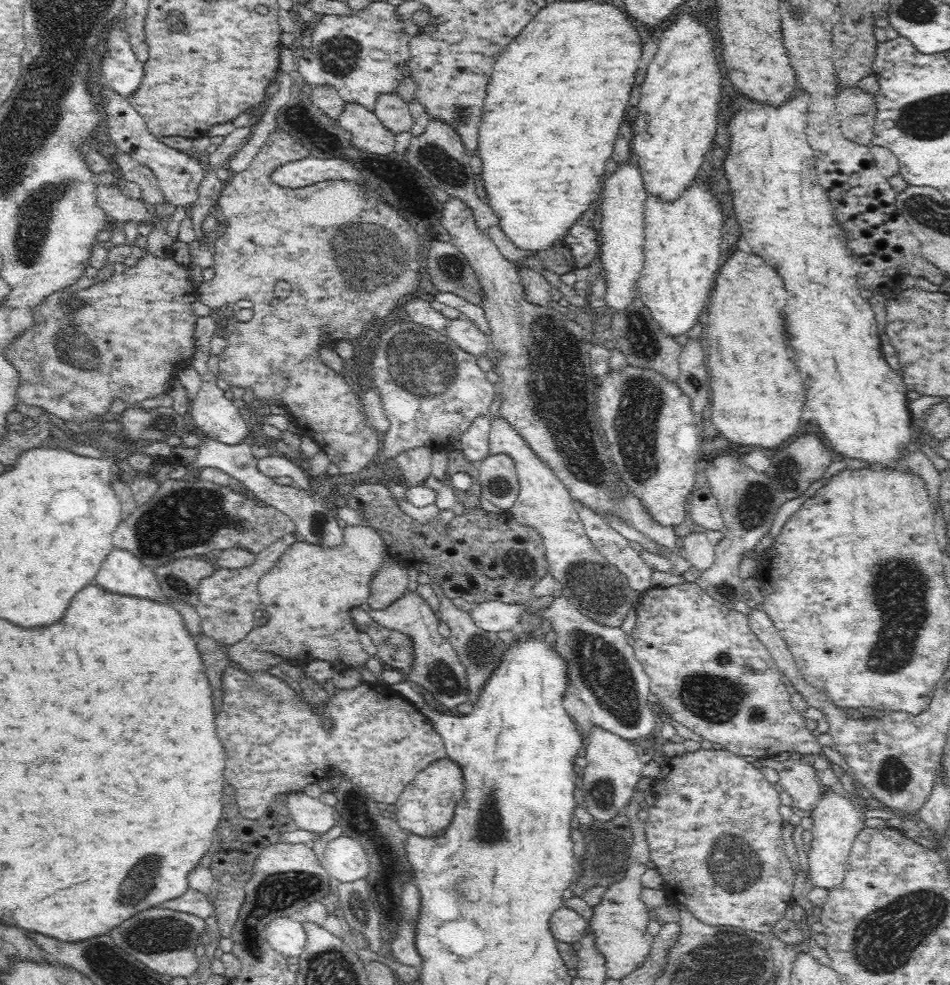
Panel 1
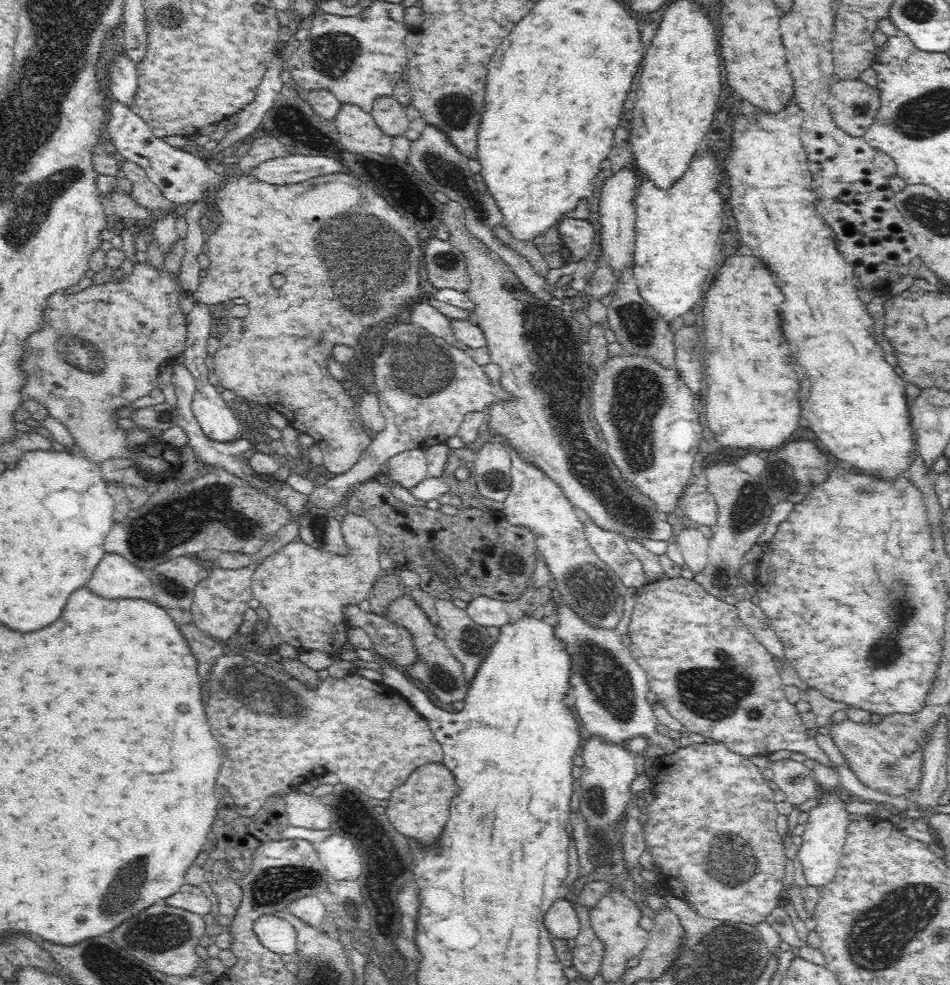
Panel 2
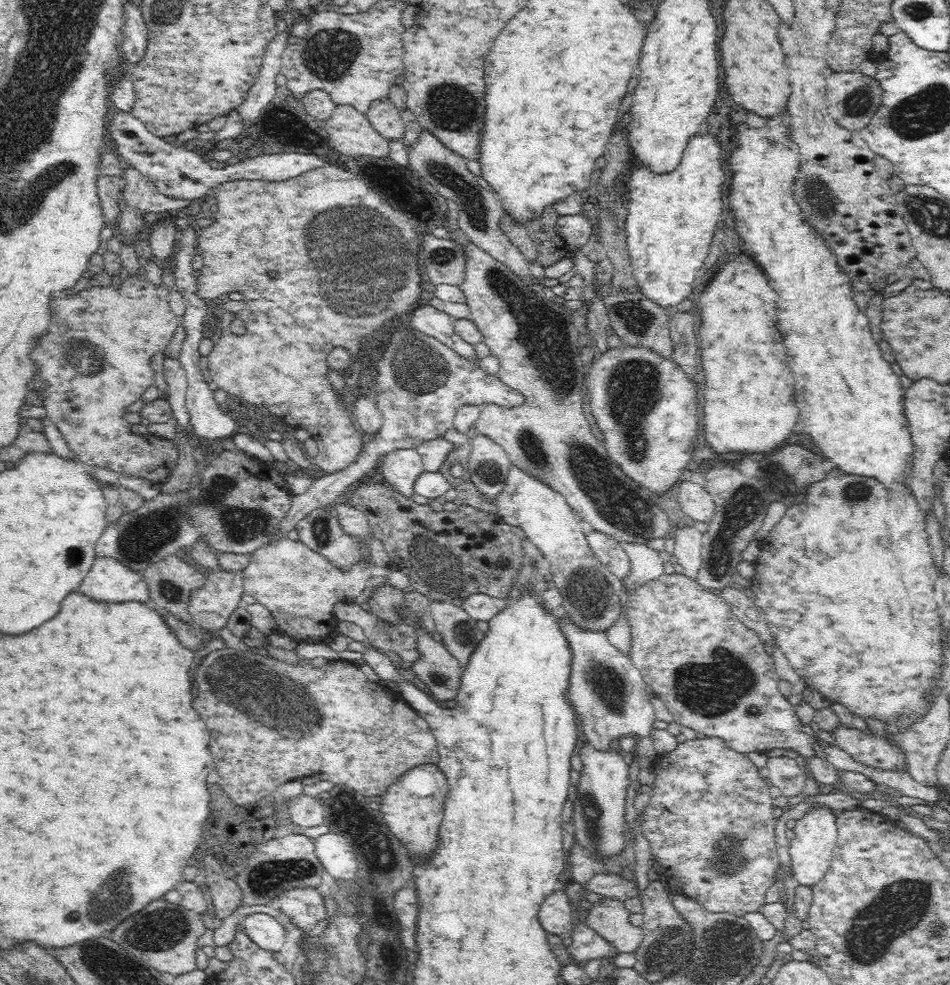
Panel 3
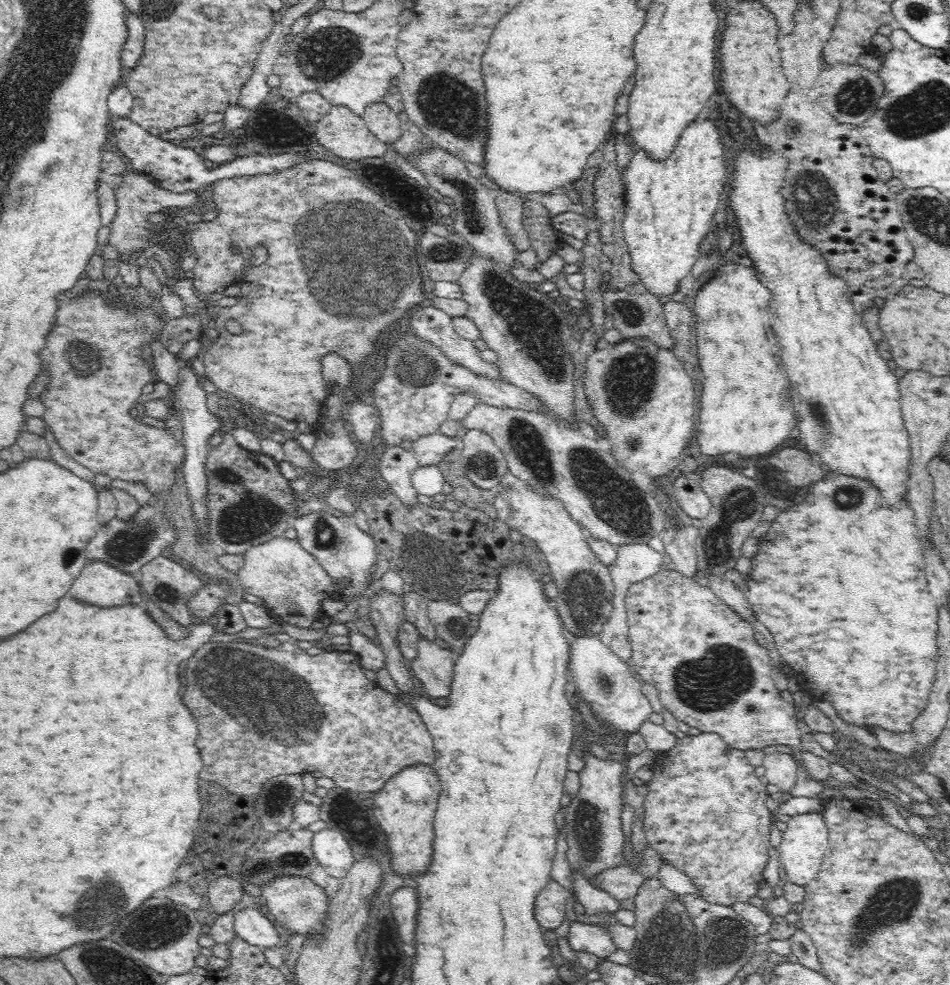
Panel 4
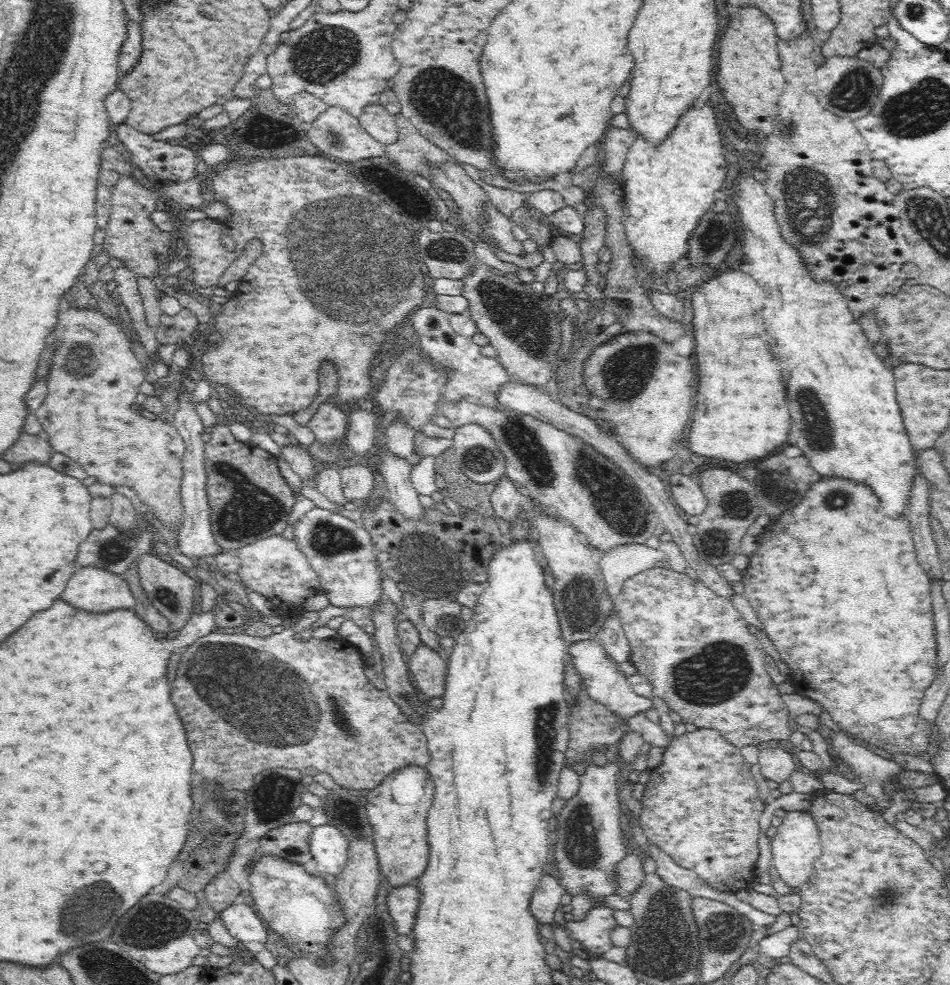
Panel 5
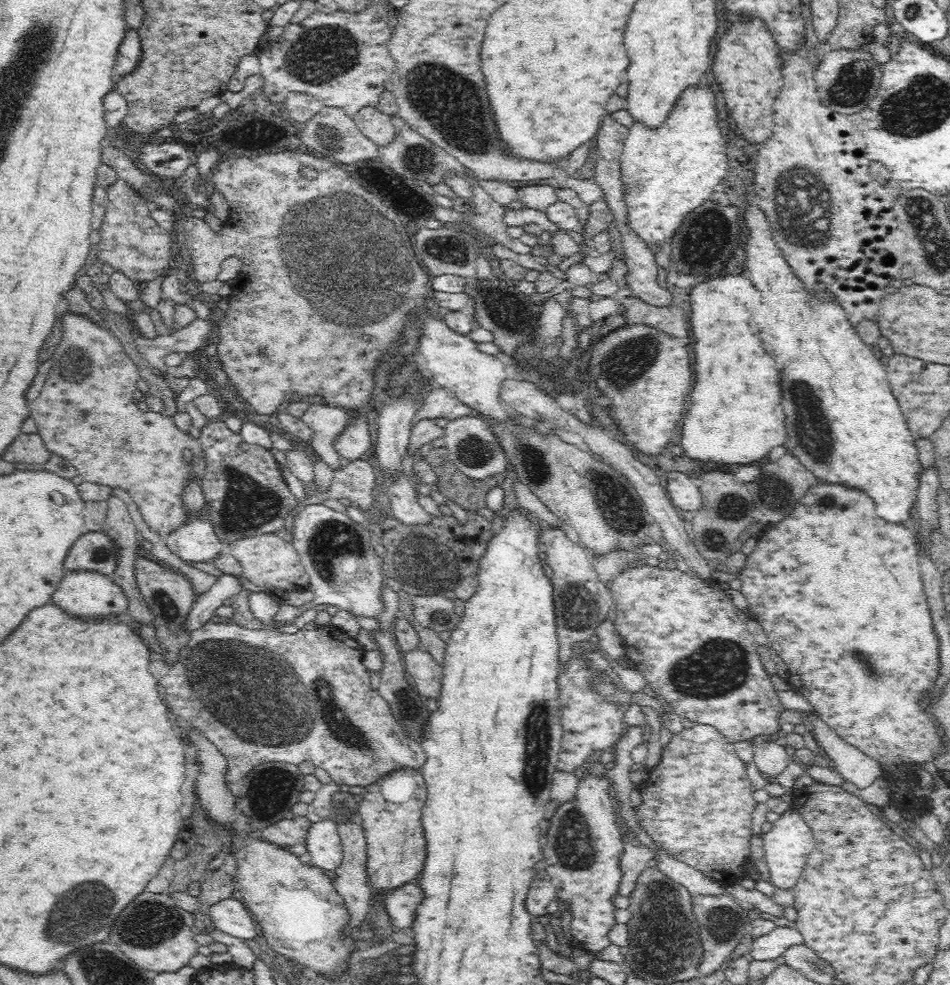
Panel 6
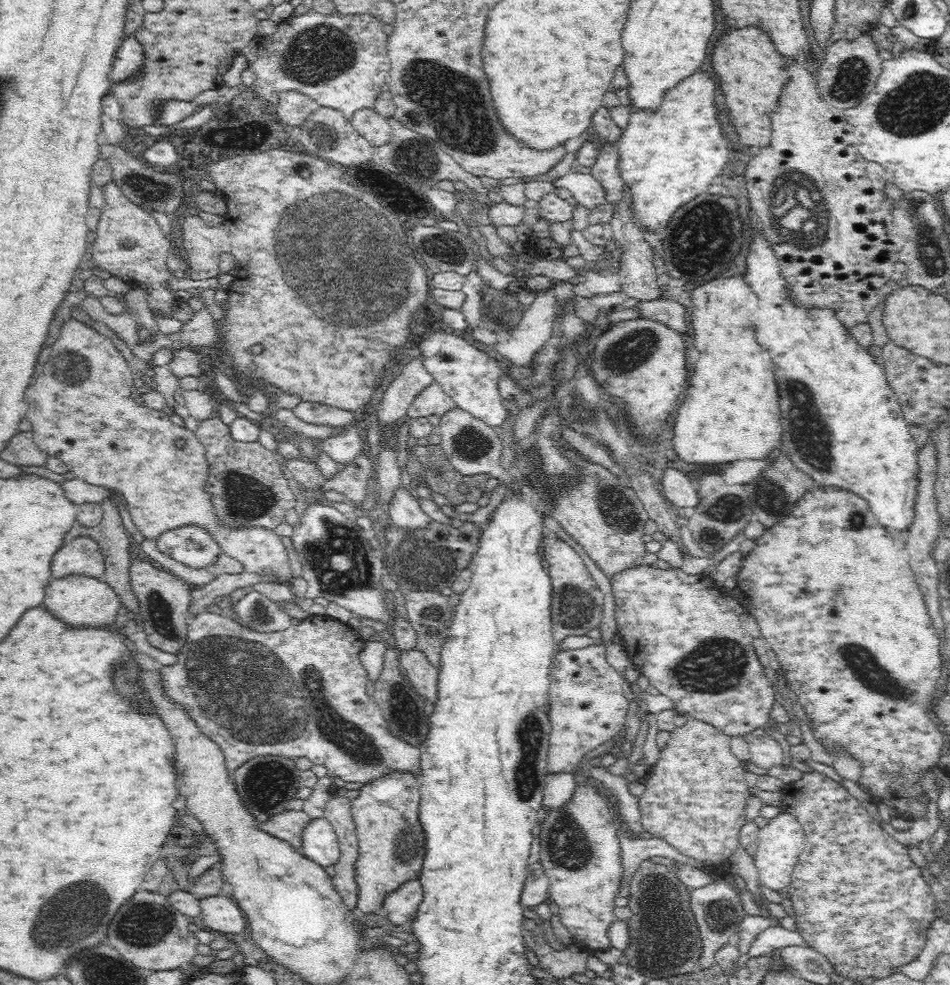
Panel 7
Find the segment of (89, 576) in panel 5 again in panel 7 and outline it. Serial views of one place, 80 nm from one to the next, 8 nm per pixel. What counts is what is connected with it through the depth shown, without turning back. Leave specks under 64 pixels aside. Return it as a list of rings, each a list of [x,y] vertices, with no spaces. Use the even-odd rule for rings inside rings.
[[[68,576],[64,579],[52,579],[44,588],[42,606],[68,628],[109,628],[116,619],[121,607],[119,596],[102,578]]]

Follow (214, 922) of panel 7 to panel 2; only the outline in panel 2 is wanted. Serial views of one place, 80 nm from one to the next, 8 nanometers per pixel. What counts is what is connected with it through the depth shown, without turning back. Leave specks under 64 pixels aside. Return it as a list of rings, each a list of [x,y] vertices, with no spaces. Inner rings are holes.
[[[273,914],[260,915],[252,923],[253,934],[262,946],[281,954],[296,952],[294,927],[286,920]]]

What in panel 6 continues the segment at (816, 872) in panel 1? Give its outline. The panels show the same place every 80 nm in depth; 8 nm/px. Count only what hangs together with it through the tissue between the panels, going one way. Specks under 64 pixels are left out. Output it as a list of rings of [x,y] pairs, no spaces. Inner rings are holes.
[[[792,810],[780,815],[780,819],[772,823],[772,830],[763,832],[762,836],[764,849],[764,862],[768,872],[768,882],[774,888],[790,888],[796,882],[798,870],[804,862],[804,854],[812,848],[812,836],[808,826],[804,824],[803,818]]]

